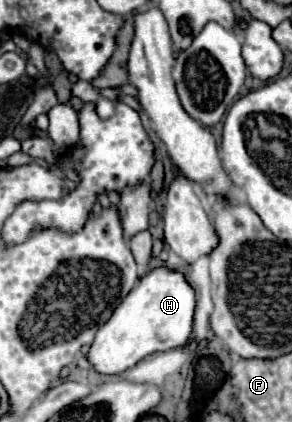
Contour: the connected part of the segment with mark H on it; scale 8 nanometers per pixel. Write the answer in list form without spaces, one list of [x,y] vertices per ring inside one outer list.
[[[166,266],[150,270],[138,280],[130,294],[118,304],[110,320],[98,330],[88,350],[92,368],[100,374],[118,374],[154,352],[184,346],[192,334],[194,306],[196,292],[182,272]]]

